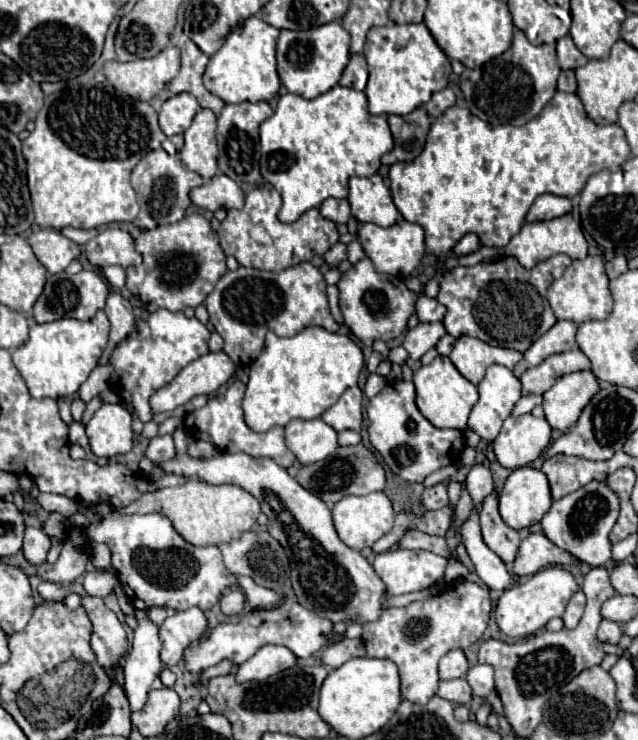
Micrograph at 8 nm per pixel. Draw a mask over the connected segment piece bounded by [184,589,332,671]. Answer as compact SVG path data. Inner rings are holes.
M288 589L284 593L284 603L274 607L274 609L258 609L258 611L248 611L244 613L242 621L232 625L232 623L220 623L216 629L212 629L212 633L206 637L202 637L200 641L196 641L194 645L190 645L186 651L184 651L184 665L188 671L202 671L202 669L208 669L212 665L216 665L218 661L222 659L232 659L236 665L248 661L260 647L264 645L286 645L296 657L300 659L306 659L310 657L312 653L316 653L324 643L326 643L326 633L330 633L332 629L332 623L328 623L328 619L320 619L318 615L312 615L312 611L304 609L300 603L296 603L296 595L292 589Z

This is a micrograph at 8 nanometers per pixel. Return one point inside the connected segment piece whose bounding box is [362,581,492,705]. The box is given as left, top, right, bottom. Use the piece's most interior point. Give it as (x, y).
(456, 619)

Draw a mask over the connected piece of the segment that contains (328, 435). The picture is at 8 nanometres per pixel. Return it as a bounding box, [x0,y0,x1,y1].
[286,419,338,463]

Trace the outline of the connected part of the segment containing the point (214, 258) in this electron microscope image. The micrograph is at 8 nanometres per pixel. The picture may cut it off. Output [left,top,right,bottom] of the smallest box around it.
[126,213,226,311]

